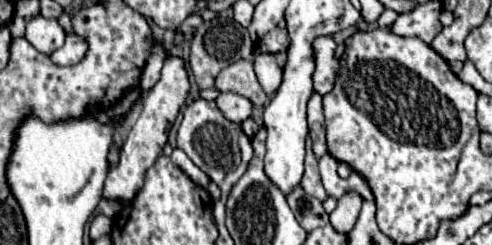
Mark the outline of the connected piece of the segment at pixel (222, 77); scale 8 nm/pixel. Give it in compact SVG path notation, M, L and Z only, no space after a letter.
M237 61L235 65L229 65L227 69L223 69L223 73L219 73L217 83L215 83L217 91L235 91L243 97L247 97L253 105L261 107L269 101L269 97L265 95L265 91L261 89L255 71L253 71L253 63L249 61Z

